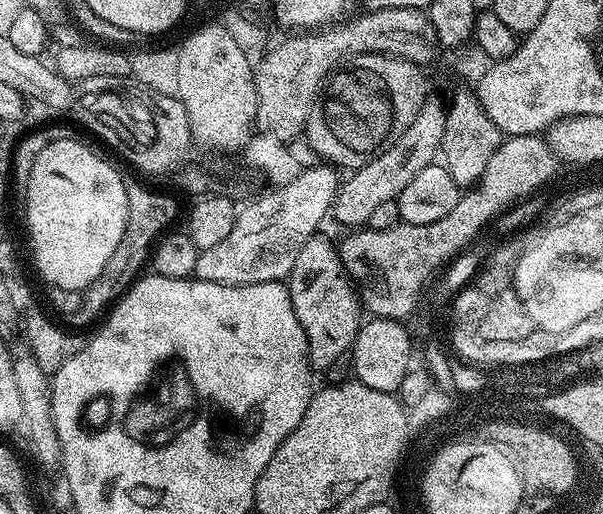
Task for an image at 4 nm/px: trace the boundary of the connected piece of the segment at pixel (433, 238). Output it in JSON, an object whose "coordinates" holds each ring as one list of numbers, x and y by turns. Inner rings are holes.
{"coordinates":[[541,135,532,136,506,136,502,145,492,154,488,166,484,166,484,174,478,179,473,188,463,191,462,197,456,202,456,207,444,218,436,218,436,222,424,222,423,224,403,224,399,222,388,230,370,230,369,228,355,229,346,234,346,238,338,244,338,254,347,275,351,281,357,283,359,301,365,311,379,319,395,319,399,322,409,317,412,306,420,303,418,296,422,287,430,280,430,275,437,268,442,268,457,252,462,252,482,232,482,227,489,220,494,220,505,208,510,208,521,196,534,192,538,187,551,183,548,174,556,174,550,168,550,159,556,155,553,148]]}

